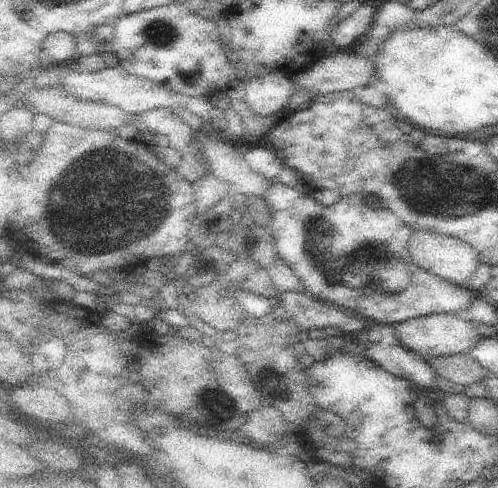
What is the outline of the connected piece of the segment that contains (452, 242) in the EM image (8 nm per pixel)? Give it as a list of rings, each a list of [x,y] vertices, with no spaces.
[[[414,231],[408,244],[408,253],[414,263],[423,270],[442,278],[442,280],[454,282],[456,286],[466,286],[466,288],[470,286],[470,280],[474,278],[476,270],[482,264],[479,255],[468,242],[451,235],[435,233],[434,231]]]

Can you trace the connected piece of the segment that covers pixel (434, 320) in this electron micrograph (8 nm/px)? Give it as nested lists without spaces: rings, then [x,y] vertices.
[[[450,312],[433,313],[406,320],[397,325],[396,333],[405,348],[427,361],[429,358],[470,353],[480,338],[472,321],[462,319],[457,313]]]

